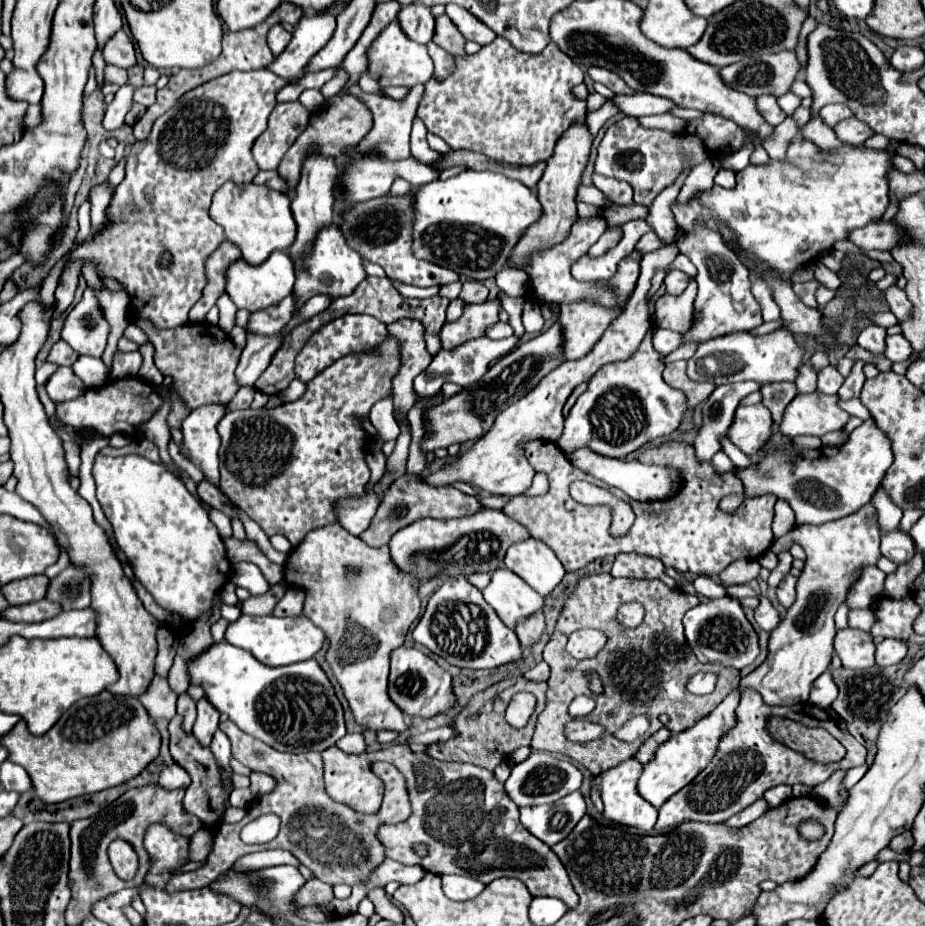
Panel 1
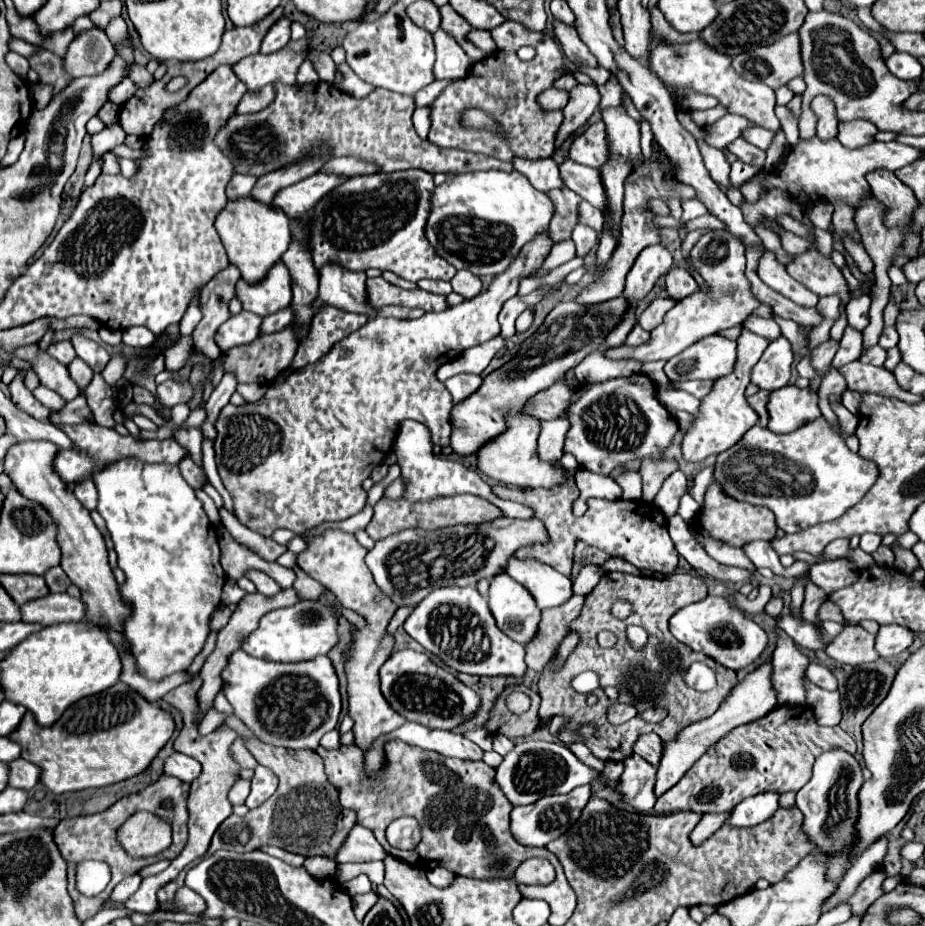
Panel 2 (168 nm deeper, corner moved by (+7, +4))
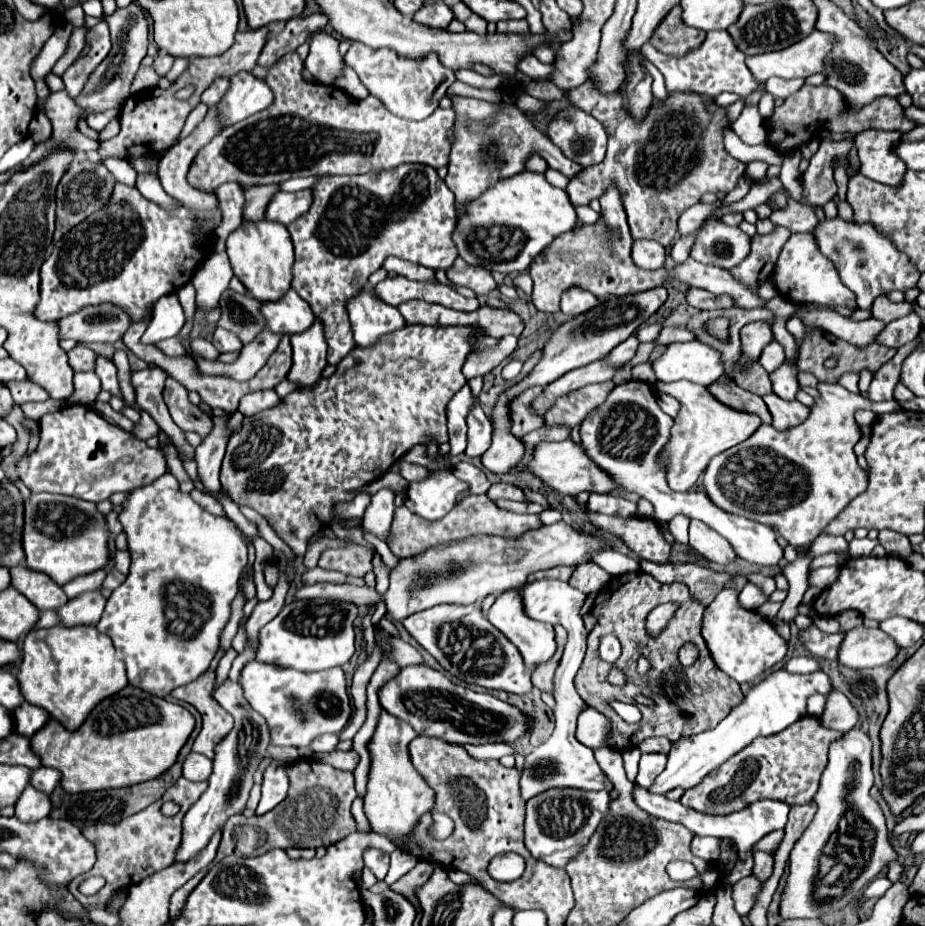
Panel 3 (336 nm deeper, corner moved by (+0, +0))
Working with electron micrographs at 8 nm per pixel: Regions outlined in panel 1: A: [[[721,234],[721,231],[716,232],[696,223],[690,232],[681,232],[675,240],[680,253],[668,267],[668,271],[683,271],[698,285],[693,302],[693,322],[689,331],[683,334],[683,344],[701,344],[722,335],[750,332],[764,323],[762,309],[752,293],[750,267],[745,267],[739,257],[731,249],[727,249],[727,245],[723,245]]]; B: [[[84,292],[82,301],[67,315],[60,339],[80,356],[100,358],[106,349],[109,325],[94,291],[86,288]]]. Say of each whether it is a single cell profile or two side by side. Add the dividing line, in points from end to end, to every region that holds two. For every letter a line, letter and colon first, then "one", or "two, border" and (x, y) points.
A: two, border (680, 253), (684, 254), (696, 268), (697, 271), (693, 278)
B: one

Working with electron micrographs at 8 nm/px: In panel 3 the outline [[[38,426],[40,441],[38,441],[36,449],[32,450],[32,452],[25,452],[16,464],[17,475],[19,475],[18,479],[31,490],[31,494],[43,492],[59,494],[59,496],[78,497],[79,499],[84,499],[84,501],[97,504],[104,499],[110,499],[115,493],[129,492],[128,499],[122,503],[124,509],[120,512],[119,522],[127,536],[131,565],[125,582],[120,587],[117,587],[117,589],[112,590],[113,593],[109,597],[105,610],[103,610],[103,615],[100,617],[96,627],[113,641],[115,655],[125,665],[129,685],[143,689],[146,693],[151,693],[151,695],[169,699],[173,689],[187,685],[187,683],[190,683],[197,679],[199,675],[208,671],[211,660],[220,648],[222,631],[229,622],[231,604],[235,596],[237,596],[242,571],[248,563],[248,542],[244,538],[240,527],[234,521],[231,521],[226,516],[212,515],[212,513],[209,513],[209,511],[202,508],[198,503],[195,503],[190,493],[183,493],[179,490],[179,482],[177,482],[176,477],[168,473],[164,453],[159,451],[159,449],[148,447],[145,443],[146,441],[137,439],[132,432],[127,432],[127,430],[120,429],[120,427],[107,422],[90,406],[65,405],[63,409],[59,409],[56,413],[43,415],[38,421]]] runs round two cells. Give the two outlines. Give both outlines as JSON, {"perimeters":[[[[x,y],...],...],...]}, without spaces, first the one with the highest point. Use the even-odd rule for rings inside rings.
{"perimeters":[[[[65,405],[56,413],[43,415],[38,421],[38,426],[40,441],[36,449],[25,452],[16,464],[18,479],[31,490],[31,494],[43,492],[59,494],[97,504],[104,499],[110,499],[115,493],[131,492],[168,474],[164,453],[159,449],[148,447],[146,441],[137,439],[132,432],[107,422],[90,406]]],[[[165,474],[158,477],[149,485],[133,489],[129,492],[128,499],[122,503],[124,507],[119,515],[119,522],[126,533],[128,541],[128,551],[130,552],[131,565],[125,582],[120,587],[112,590],[103,615],[97,623],[97,629],[105,633],[113,641],[115,655],[123,661],[126,668],[128,684],[138,689],[143,689],[146,693],[157,697],[169,699],[171,691],[191,681],[197,679],[199,675],[208,671],[211,660],[220,648],[220,638],[223,628],[227,626],[231,615],[231,604],[238,593],[238,584],[241,581],[242,571],[247,565],[247,540],[243,536],[240,527],[226,516],[212,515],[209,511],[195,503],[190,493],[183,493],[179,490],[179,482],[173,474]]]]}

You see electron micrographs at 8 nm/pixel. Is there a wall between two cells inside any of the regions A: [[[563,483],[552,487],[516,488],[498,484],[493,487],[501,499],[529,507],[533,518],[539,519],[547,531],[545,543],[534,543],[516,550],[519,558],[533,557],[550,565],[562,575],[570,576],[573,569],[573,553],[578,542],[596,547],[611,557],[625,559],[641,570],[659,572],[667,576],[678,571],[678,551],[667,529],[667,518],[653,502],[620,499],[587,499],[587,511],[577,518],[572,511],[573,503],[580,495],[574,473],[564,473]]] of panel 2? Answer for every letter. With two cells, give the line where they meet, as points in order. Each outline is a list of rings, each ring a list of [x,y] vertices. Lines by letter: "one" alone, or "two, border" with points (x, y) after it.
A: one

